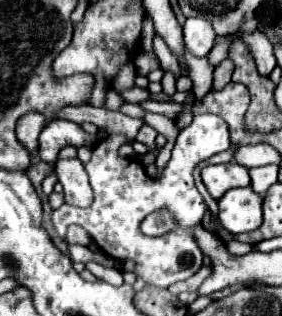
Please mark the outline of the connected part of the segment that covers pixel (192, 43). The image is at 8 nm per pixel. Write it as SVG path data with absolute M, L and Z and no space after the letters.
M187 19L183 25L183 41L185 47L189 49L191 55L195 57L205 57L213 43L215 43L217 35L213 31L213 27L209 27L209 23L205 23L205 19Z

